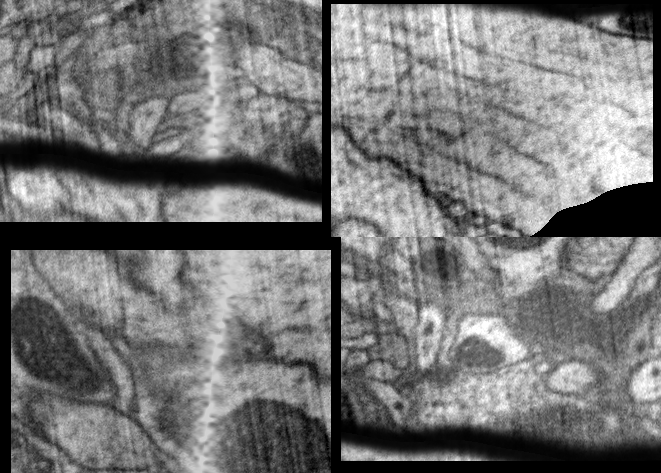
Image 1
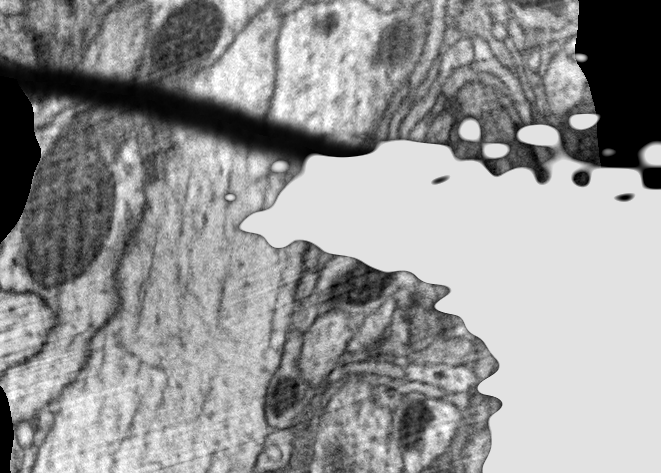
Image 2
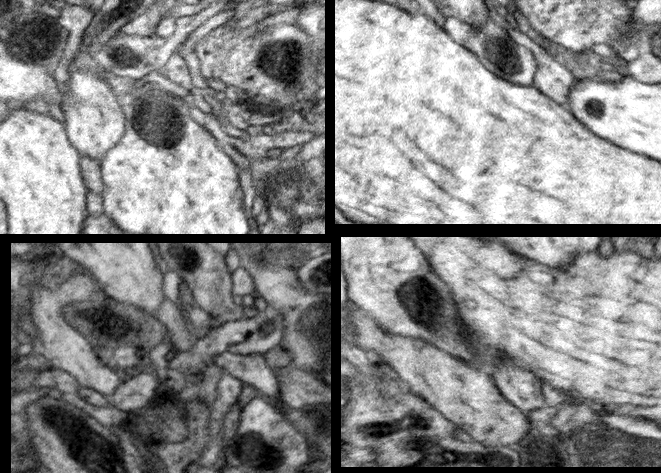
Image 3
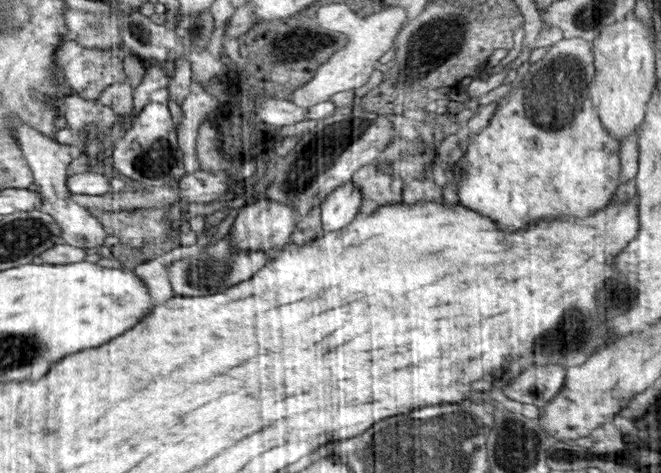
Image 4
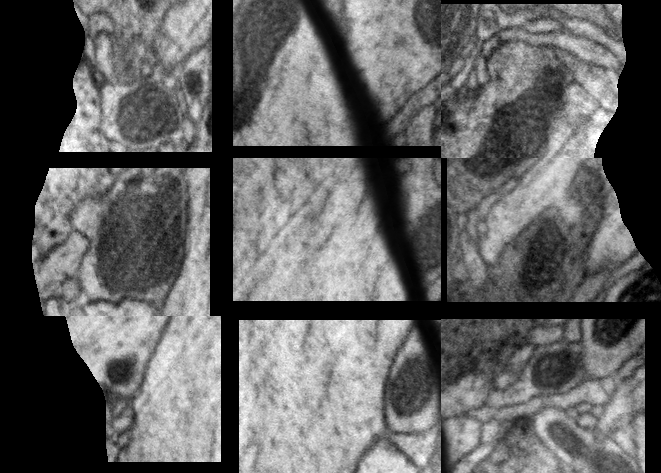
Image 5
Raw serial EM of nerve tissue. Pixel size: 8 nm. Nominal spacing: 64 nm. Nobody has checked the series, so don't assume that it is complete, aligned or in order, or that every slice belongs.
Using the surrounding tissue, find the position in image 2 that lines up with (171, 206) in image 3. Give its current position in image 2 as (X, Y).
(316, 85)

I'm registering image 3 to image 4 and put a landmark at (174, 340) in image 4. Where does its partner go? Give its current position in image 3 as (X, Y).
(538, 135)

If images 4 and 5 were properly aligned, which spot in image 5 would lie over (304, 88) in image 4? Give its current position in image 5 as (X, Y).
(499, 254)

